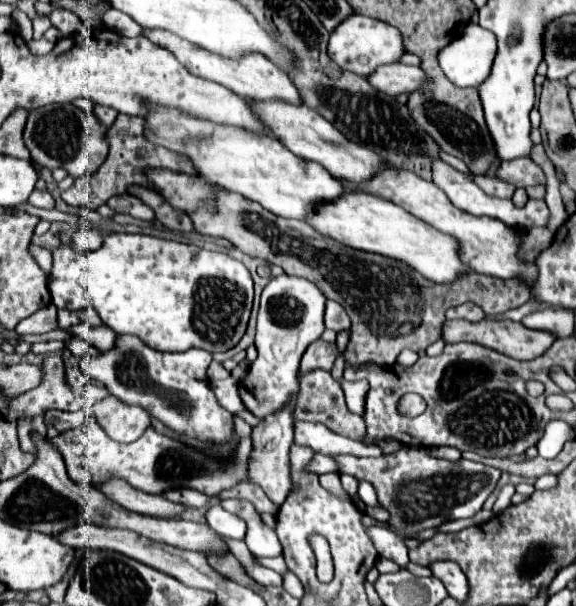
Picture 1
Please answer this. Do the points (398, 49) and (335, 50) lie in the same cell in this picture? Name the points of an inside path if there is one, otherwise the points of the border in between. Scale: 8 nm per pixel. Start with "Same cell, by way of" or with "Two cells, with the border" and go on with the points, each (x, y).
Same cell, by way of (363, 33)

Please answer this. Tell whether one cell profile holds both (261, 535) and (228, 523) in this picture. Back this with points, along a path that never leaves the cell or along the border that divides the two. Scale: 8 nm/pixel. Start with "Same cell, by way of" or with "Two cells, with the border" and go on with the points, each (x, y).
Two cells, with the border (220, 505), (223, 509), (238, 515), (246, 521), (247, 530), (244, 540)

